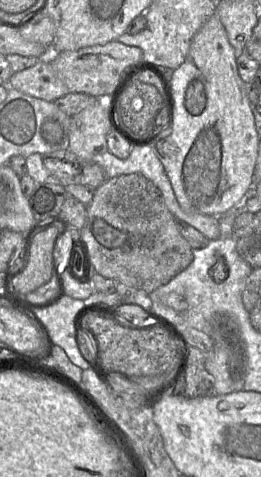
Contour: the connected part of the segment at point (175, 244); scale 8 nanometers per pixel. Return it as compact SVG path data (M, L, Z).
M130 173L108 178L95 189L92 201L86 206L87 217L79 231L79 242L85 245L87 255L82 249L81 256L103 277L152 293L192 263L193 248L180 233L178 221L166 207L160 190L143 174Z

